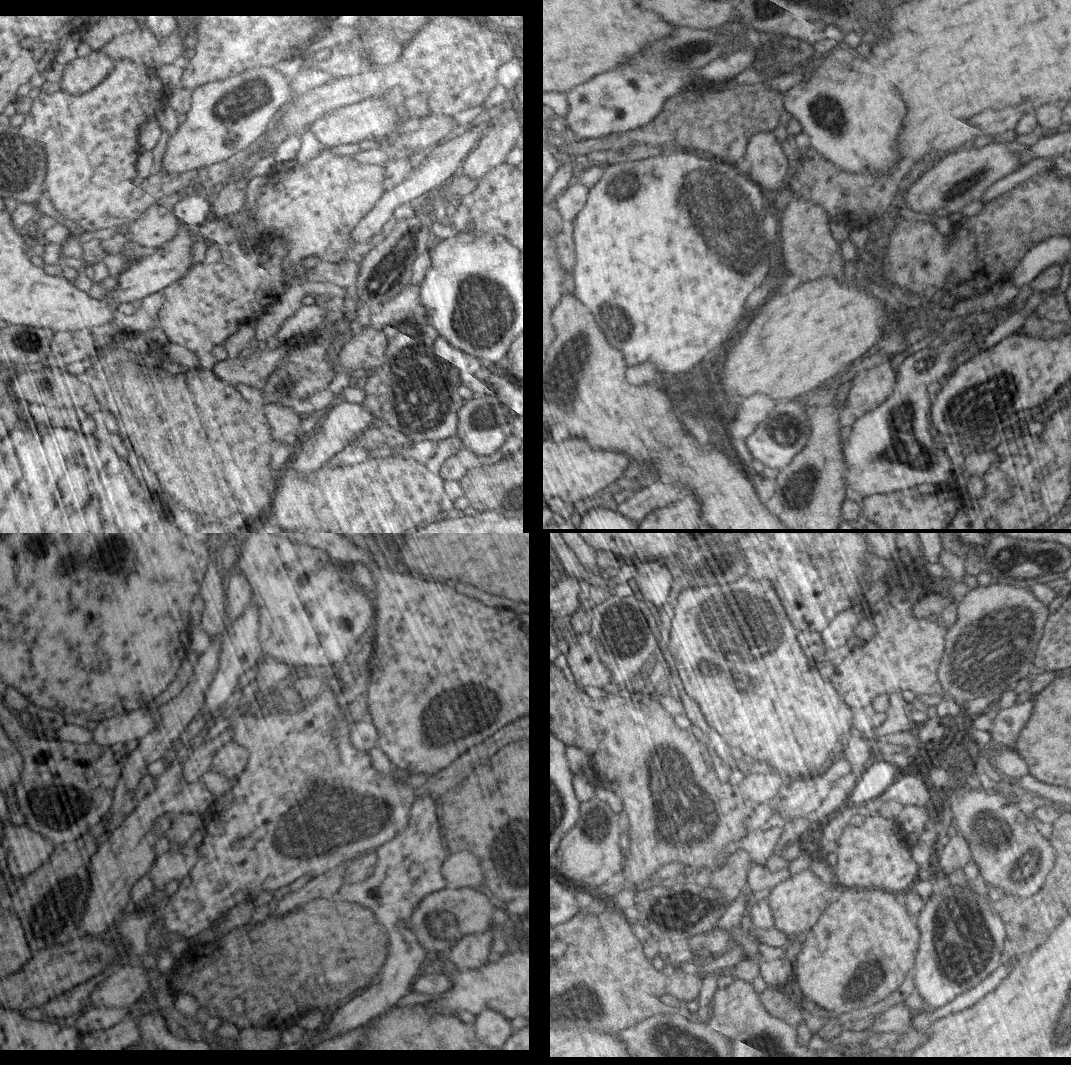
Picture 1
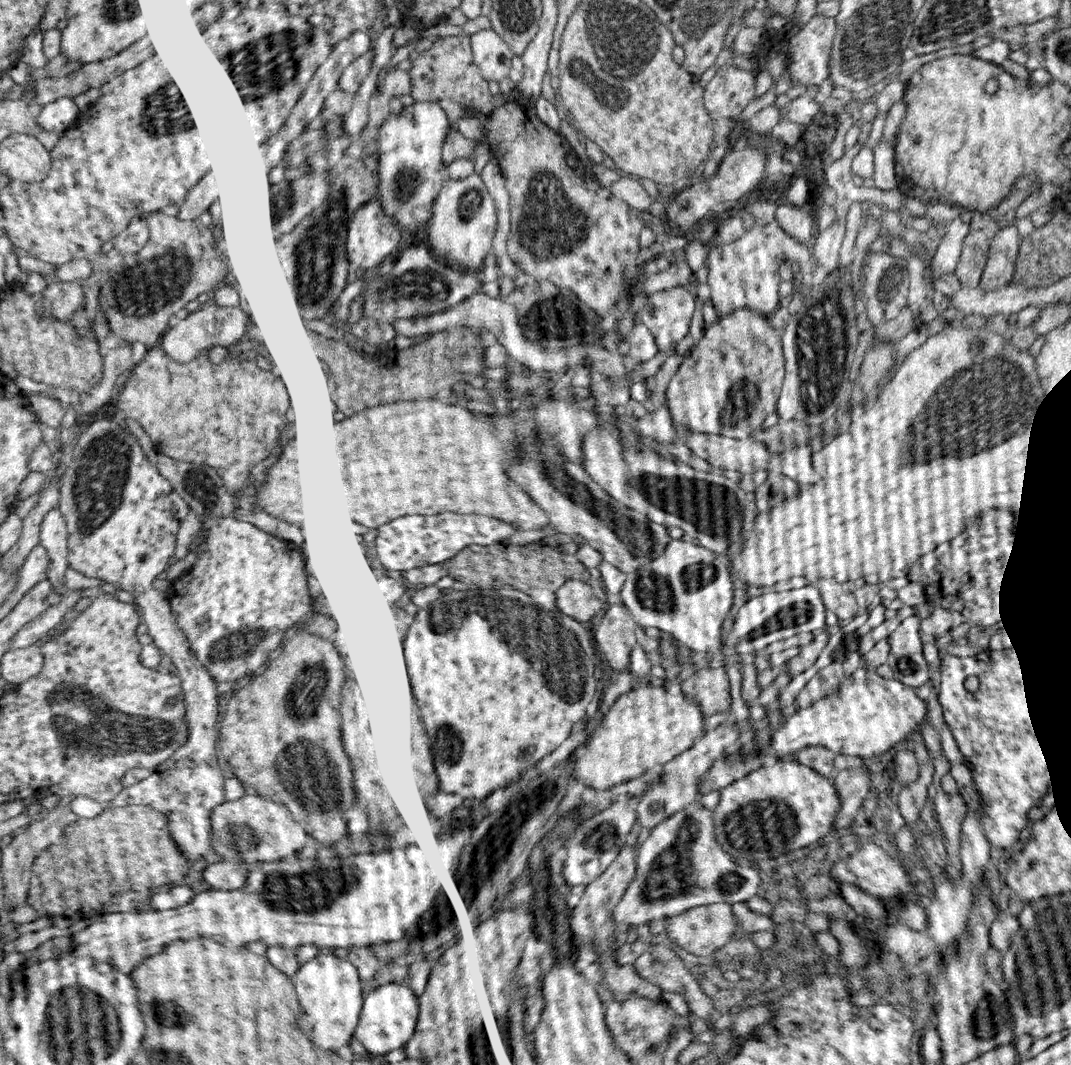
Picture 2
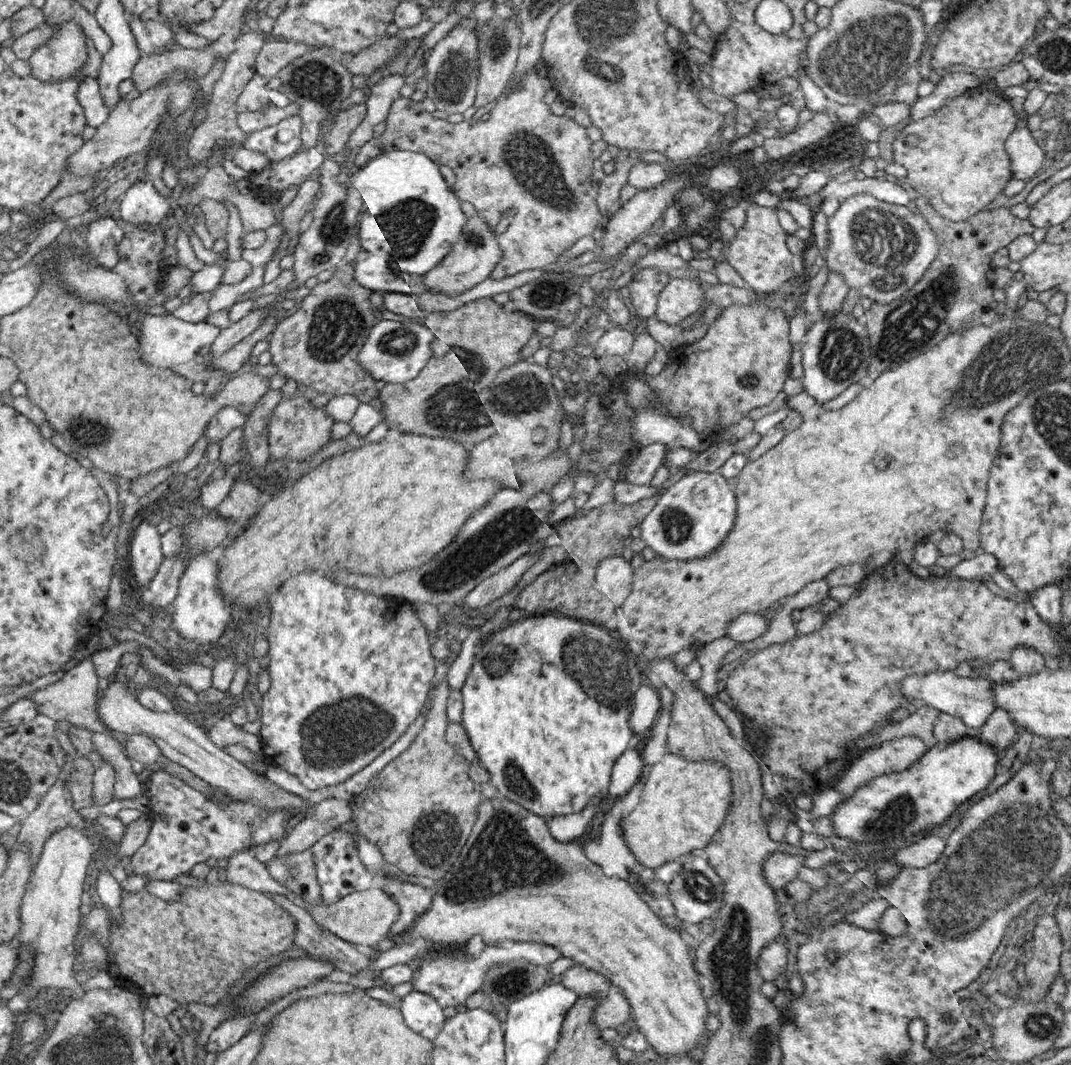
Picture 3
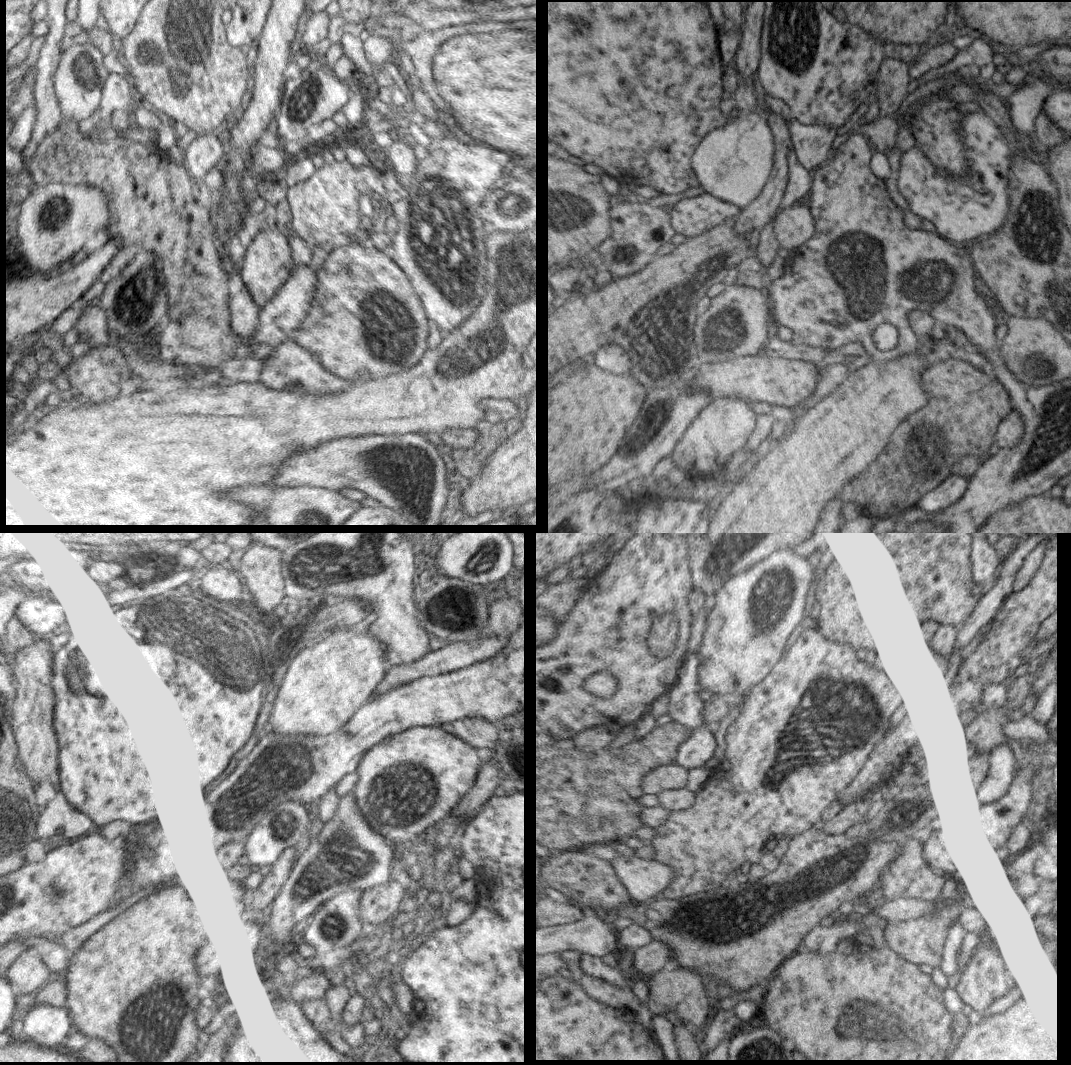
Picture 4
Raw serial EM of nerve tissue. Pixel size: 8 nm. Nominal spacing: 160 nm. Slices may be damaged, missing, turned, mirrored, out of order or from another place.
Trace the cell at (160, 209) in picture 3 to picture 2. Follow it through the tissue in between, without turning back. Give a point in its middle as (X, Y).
(56, 118)

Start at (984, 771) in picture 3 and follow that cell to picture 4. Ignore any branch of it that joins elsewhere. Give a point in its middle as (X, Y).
(401, 785)

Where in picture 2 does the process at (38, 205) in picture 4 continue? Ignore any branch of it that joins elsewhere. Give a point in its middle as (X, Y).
(463, 225)

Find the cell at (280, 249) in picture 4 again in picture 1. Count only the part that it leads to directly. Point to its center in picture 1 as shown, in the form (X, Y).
(797, 905)

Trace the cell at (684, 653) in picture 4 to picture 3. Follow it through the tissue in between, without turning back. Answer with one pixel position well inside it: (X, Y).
(28, 131)

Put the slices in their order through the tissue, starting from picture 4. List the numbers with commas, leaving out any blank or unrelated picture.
4, 2, 1, 3

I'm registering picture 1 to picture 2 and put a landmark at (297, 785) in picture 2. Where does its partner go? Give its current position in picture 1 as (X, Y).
(514, 864)

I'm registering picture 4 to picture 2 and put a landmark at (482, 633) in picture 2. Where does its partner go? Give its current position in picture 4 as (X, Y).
(150, 638)

